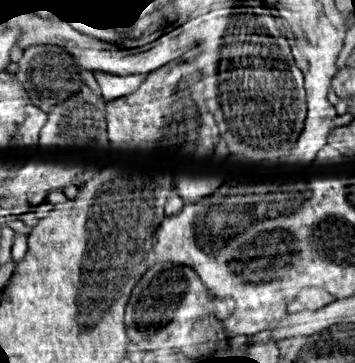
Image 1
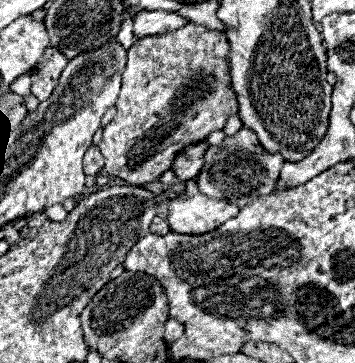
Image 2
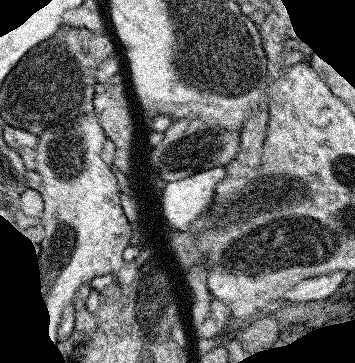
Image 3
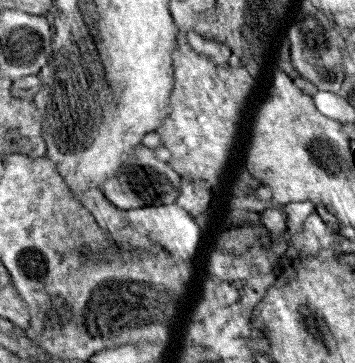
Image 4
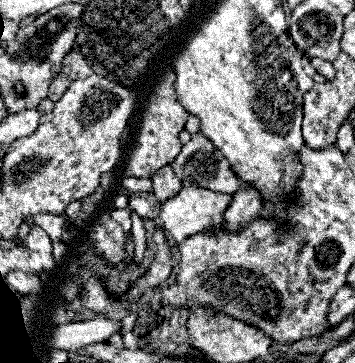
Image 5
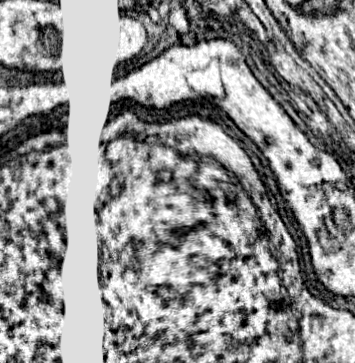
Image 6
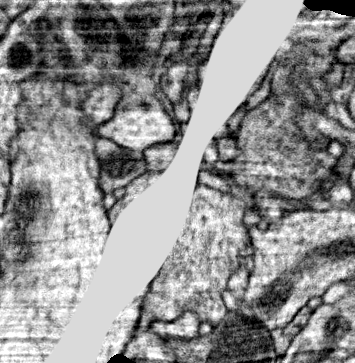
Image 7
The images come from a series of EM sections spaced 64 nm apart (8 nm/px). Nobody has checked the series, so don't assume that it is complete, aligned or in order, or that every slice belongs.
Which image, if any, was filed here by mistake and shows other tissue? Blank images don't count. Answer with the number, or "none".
6

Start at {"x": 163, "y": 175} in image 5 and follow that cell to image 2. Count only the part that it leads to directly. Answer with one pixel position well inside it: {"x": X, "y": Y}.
{"x": 187, "y": 168}

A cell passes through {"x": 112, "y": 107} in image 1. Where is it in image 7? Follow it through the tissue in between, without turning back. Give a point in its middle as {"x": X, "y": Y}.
{"x": 204, "y": 231}

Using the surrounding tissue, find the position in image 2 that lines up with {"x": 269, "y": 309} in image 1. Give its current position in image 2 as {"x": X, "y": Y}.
{"x": 227, "y": 342}

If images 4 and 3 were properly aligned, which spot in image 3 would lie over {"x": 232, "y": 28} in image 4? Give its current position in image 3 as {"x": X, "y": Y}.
{"x": 88, "y": 64}

